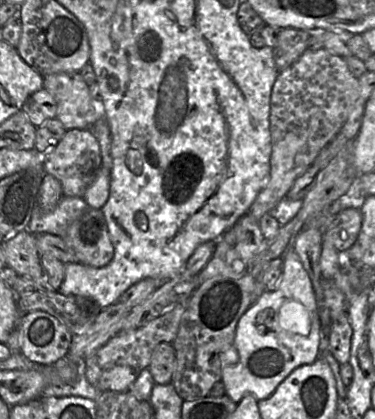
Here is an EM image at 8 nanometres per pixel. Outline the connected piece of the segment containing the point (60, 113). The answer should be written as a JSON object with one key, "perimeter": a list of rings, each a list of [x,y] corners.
{"perimeter":[[[78,72],[50,74],[43,79],[44,89],[55,99],[56,117],[65,130],[90,129],[102,119],[102,111],[88,93],[88,85]]]}

